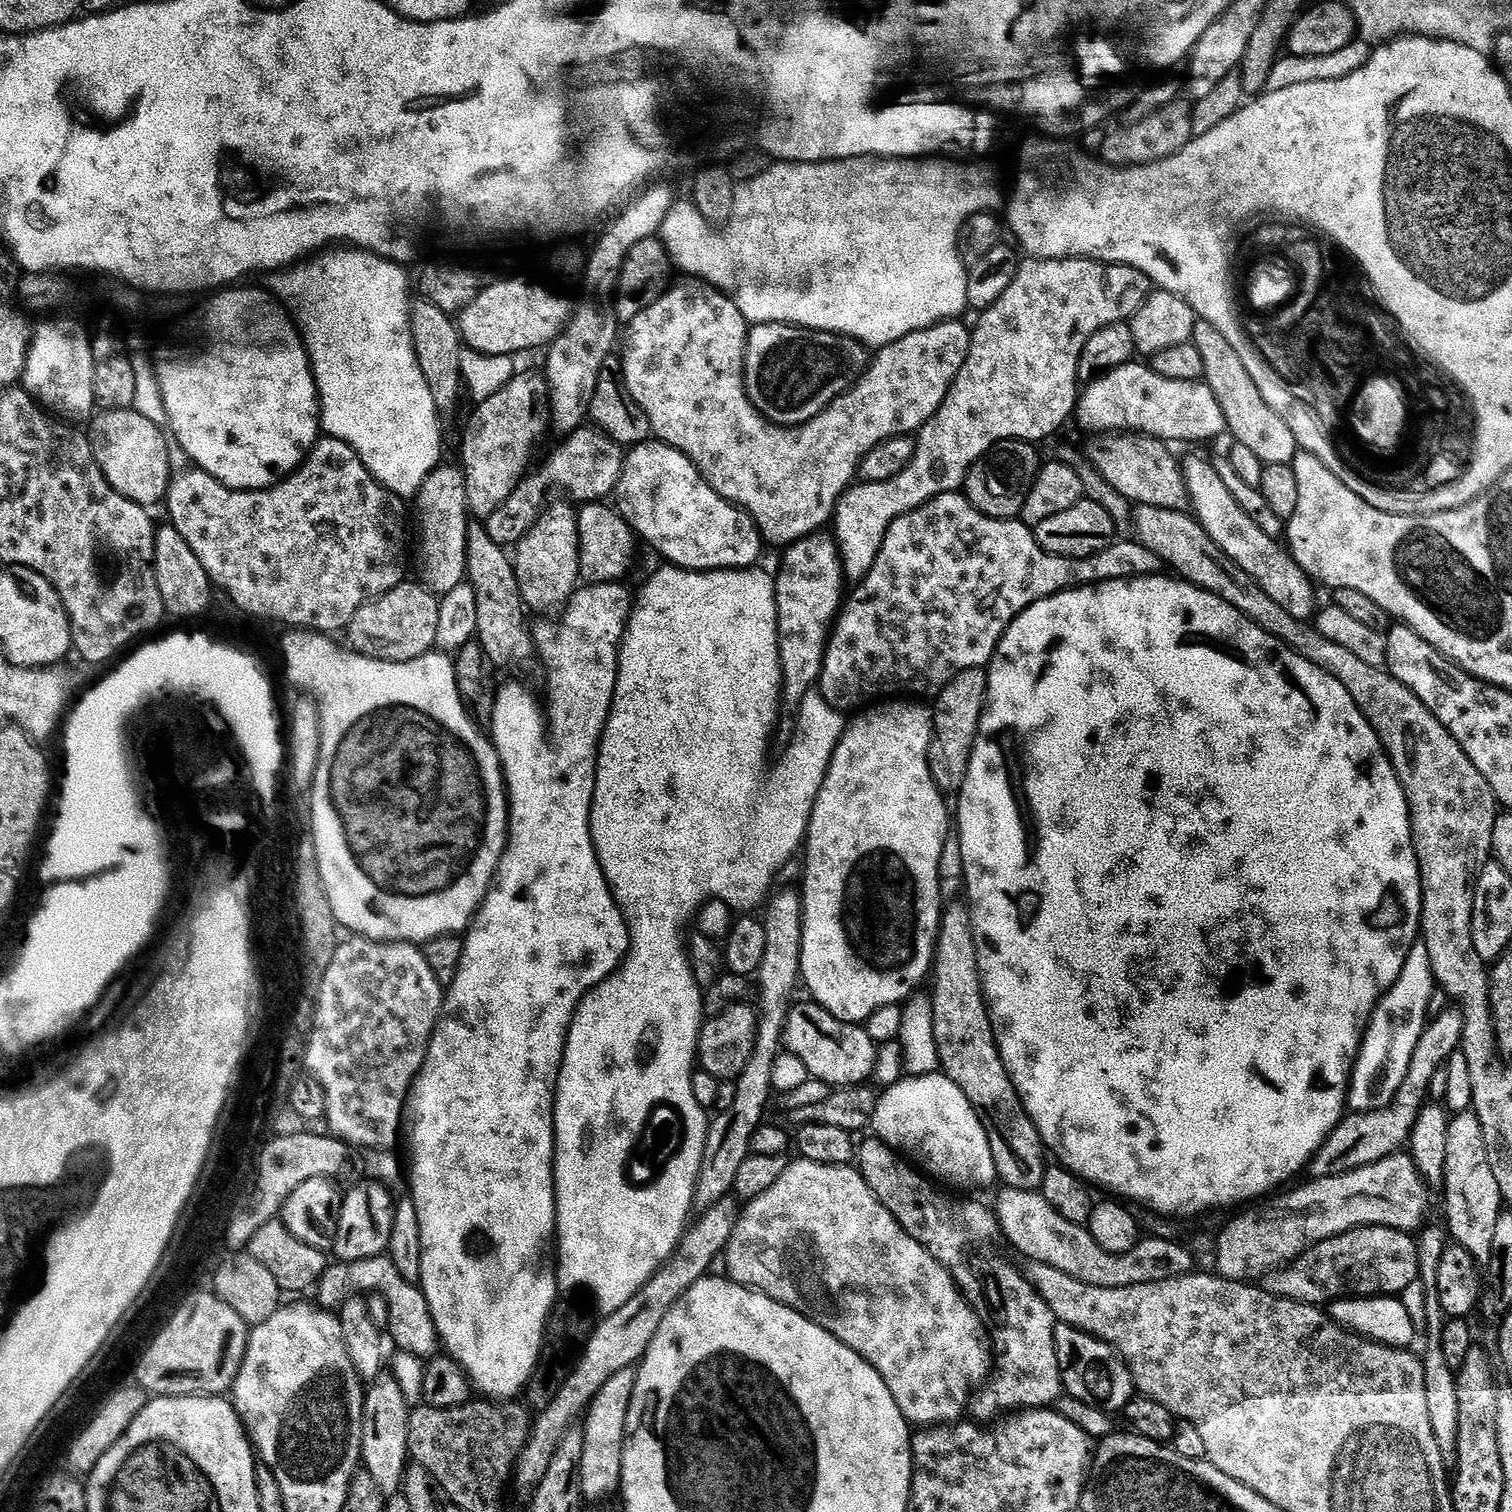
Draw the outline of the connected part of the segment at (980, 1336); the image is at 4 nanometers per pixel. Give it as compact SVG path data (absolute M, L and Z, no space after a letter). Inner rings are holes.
M796 1158L789 1163L787 1170L782 1174L782 1178L778 1178L778 1182L774 1182L774 1186L770 1186L770 1190L766 1190L762 1194L751 1197L747 1201L748 1205L745 1203L743 1205L742 1211L738 1219L736 1220L736 1225L734 1226L734 1234L730 1238L728 1247L726 1249L726 1260L728 1256L728 1272L727 1275L733 1280L735 1284L745 1284L747 1288L754 1288L757 1292L765 1292L770 1298L774 1298L780 1304L786 1305L788 1308L792 1308L795 1312L800 1312L802 1315L807 1316L809 1320L813 1320L818 1326L822 1326L826 1331L831 1334L834 1338L838 1338L846 1345L850 1350L854 1350L859 1354L860 1357L872 1367L877 1374L879 1374L882 1379L886 1382L886 1386L890 1390L890 1394L894 1398L894 1402L898 1402L898 1406L902 1410L904 1419L908 1421L909 1425L912 1426L935 1426L938 1424L954 1424L957 1423L967 1413L968 1410L968 1400L974 1393L974 1389L977 1386L983 1385L985 1383L986 1377L984 1375L988 1372L988 1348L984 1345L984 1328L980 1325L980 1316L975 1311L977 1310L973 1305L968 1304L967 1298L961 1293L959 1288L956 1286L956 1280L952 1277L947 1270L943 1268L942 1265L937 1262L933 1256L930 1254L930 1250L923 1248L922 1245L918 1243L917 1240L912 1238L910 1234L895 1220L894 1214L890 1212L876 1196L874 1190L864 1181L863 1174L858 1171L855 1167L844 1165L826 1165L819 1164L816 1161L810 1161L803 1158Z

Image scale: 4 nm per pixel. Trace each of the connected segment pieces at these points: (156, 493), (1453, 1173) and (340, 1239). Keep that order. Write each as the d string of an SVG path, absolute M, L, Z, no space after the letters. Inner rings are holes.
M135 407L101 409L95 416L86 435L105 478L135 504L154 508L161 500L163 503L172 477L167 433Z
M1475 1111L1457 1112L1449 1119L1448 1130L1442 1183L1445 1189L1444 1212L1448 1215L1446 1232L1459 1247L1475 1258L1477 1264L1487 1266L1490 1262L1490 1246L1494 1246L1494 1230L1502 1211L1502 1197L1498 1178L1494 1178L1494 1170L1490 1170L1482 1122Z
M361 1179L361 1184L353 1186L349 1192L343 1193L340 1202L340 1217L336 1220L337 1261L352 1264L362 1259L382 1256L390 1246L390 1232L394 1230L394 1212L396 1206L391 1196L389 1185L372 1179Z

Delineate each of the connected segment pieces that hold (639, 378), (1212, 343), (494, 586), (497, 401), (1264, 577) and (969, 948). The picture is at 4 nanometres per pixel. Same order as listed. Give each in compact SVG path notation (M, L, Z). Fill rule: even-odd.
M684 278L681 281L681 284L673 283L658 299L651 301L647 306L641 307L639 309L641 312L633 318L632 325L628 328L628 349L622 352L624 381L632 397L640 403L642 410L646 410L646 414L652 423L653 433L663 443L669 444L670 447L676 448L680 452L685 452L695 462L700 473L719 496L731 504L740 505L745 512L749 512L760 528L760 535L764 537L769 545L780 544L779 546L787 546L804 536L811 536L812 533L821 531L825 527L824 523L827 520L829 523L835 517L836 504L857 479L858 469L866 458L866 454L870 454L870 450L874 450L874 446L878 446L883 440L889 440L891 436L906 436L919 433L926 421L940 409L946 394L950 390L950 386L954 382L954 378L958 374L958 370L962 370L962 366L968 357L968 351L972 346L973 329L969 325L968 327L964 325L965 321L960 318L944 320L940 324L923 328L917 332L911 332L906 334L906 338L898 338L898 342L888 344L885 348L879 349L875 353L874 359L869 363L867 372L863 373L862 378L857 379L856 383L847 392L843 392L833 404L822 409L813 420L807 420L804 424L791 426L774 424L753 406L744 385L744 359L748 349L750 325L747 318L742 314L742 310L738 310L736 302L731 296L728 296L725 292L720 292L713 284L707 284L706 281L695 278Z
M1197 322L1191 343L1196 345L1198 354L1202 354L1204 367L1203 383L1214 390L1214 398L1222 406L1222 412L1228 422L1227 431L1232 432L1235 443L1247 446L1260 461L1266 464L1291 464L1298 451L1298 441L1294 438L1294 430L1290 430L1287 419L1276 409L1268 405L1265 389L1256 384L1256 377L1246 370L1240 357L1239 348L1230 346L1226 338L1222 338L1222 330L1207 322Z
M469 523L467 579L476 590L478 622L476 630L489 657L501 660L504 664L524 664L538 649L533 629L524 621L526 605L520 599L520 587L513 561L503 547L495 544L487 534L485 525Z
M538 371L520 372L513 375L508 384L491 394L472 412L472 421L464 432L464 462L462 469L465 476L465 486L468 490L468 507L471 515L476 518L485 518L494 514L512 494L521 480L529 471L528 463L532 460L532 451L536 448L536 436L544 432L540 424L536 424L536 404L548 400L548 386L545 377Z
M1192 456L1188 461L1183 461L1182 467L1190 508L1195 519L1203 526L1204 533L1221 552L1227 554L1238 566L1242 566L1242 570L1246 570L1246 574L1250 574L1250 578L1254 578L1254 582L1258 582L1258 586L1262 586L1262 590L1266 590L1266 594L1270 594L1270 598L1274 598L1274 602L1278 602L1282 610L1299 620L1311 621L1318 608L1316 592L1312 589L1314 581L1305 574L1302 566L1298 566L1287 547L1277 537L1264 533L1250 519L1250 514L1246 514L1246 510L1242 510L1238 502L1234 502L1234 494L1230 494L1226 482L1218 478L1218 470L1214 470L1211 459L1203 460L1200 456Z
M949 903L940 917L940 937L936 939L936 959L930 973L930 999L932 1002L932 1021L934 1022L934 1042L936 1043L935 1059L940 1060L939 1067L943 1075L955 1082L966 1094L984 1124L990 1138L990 1150L996 1163L996 1174L1010 1188L1022 1190L1039 1189L1044 1180L1046 1167L1046 1149L1044 1139L1040 1136L1036 1124L1024 1109L1022 1098L1008 1076L1006 1066L996 1049L992 1034L992 1024L988 1021L988 1003L984 1001L984 983L980 981L976 939L972 933L972 909L967 903Z

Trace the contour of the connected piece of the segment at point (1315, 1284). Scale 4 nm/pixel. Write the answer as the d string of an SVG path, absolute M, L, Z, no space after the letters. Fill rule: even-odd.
M1370 1225L1344 1232L1341 1236L1331 1236L1329 1240L1320 1240L1305 1248L1296 1257L1294 1266L1271 1273L1270 1288L1276 1295L1290 1300L1324 1306L1348 1297L1399 1297L1409 1286L1417 1283L1418 1277L1417 1241L1409 1233L1396 1228Z

